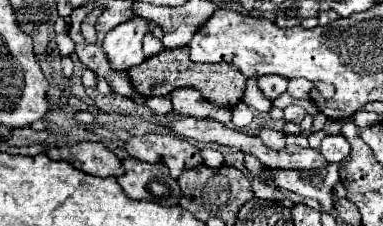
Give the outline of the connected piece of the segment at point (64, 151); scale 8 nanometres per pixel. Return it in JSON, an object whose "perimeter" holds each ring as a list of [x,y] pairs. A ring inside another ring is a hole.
{"perimeter":[[[80,142],[64,148],[50,148],[48,156],[52,160],[66,160],[74,168],[92,176],[122,176],[122,162],[104,148],[102,142]]]}

